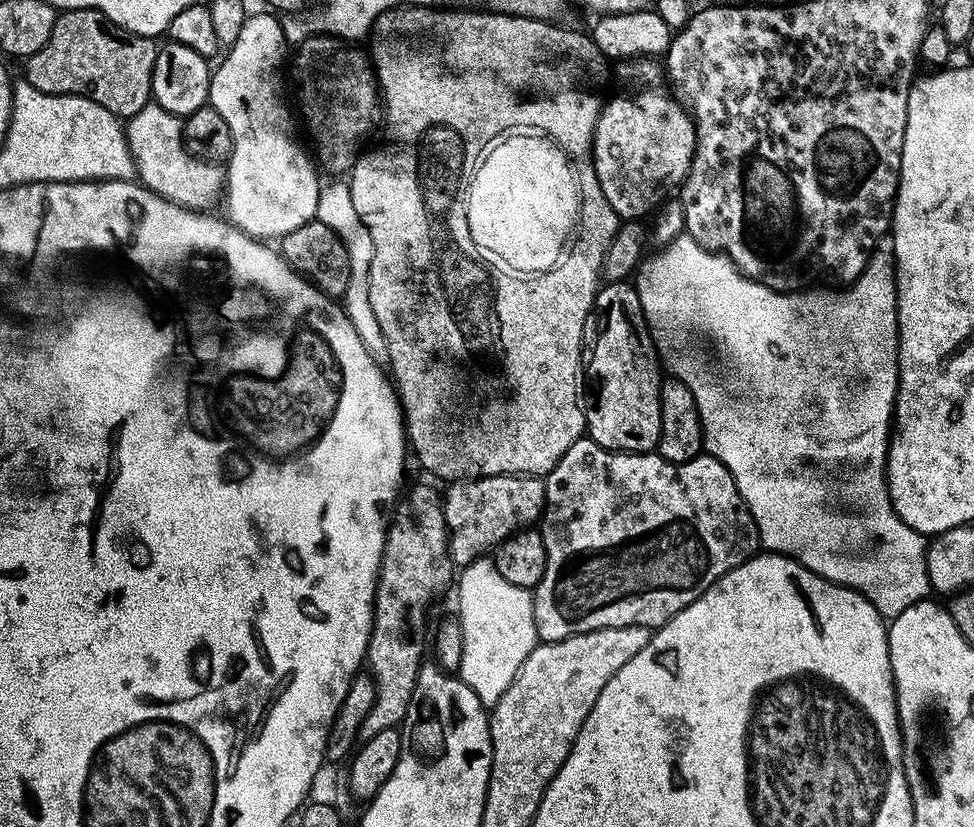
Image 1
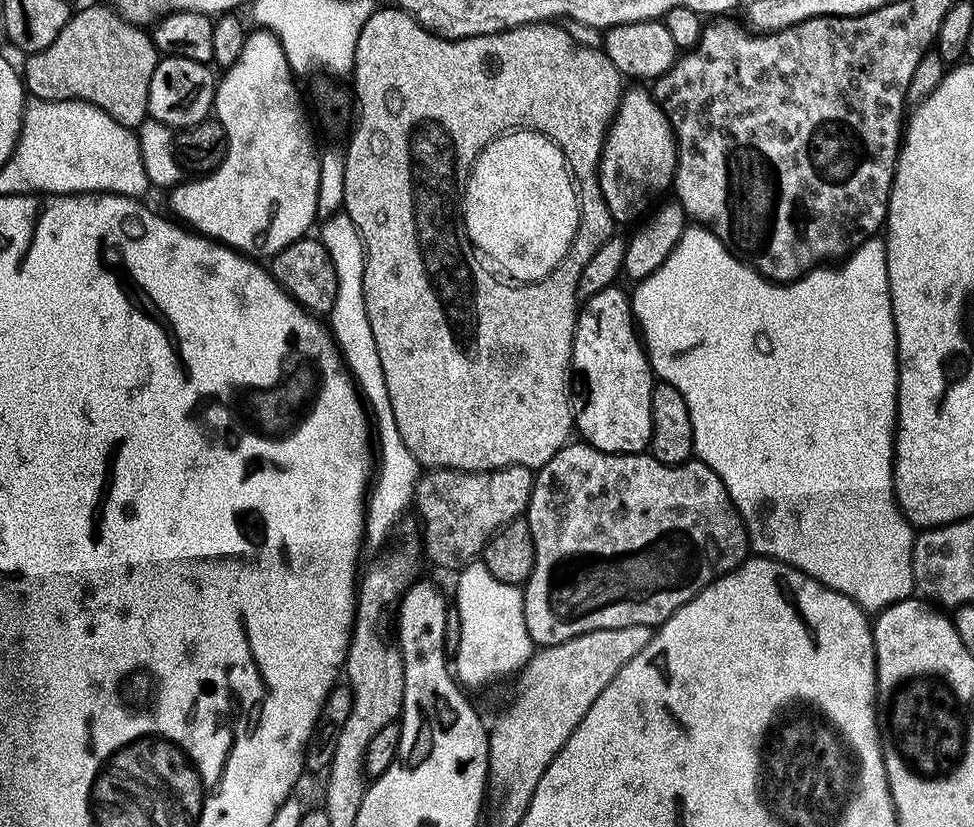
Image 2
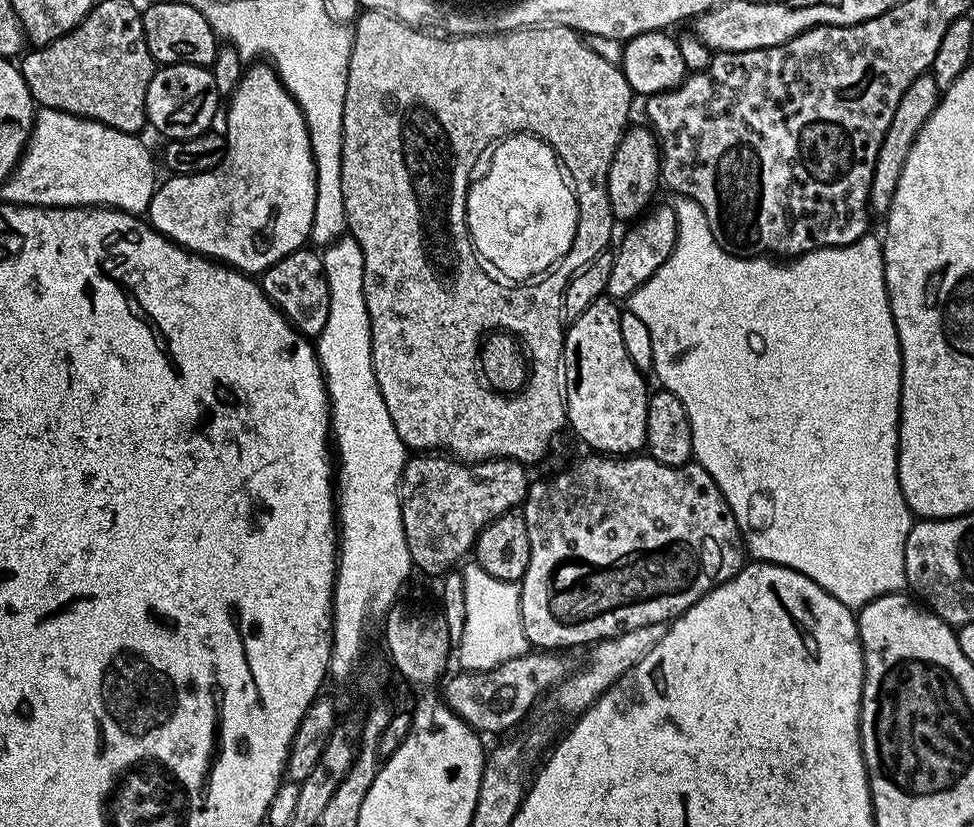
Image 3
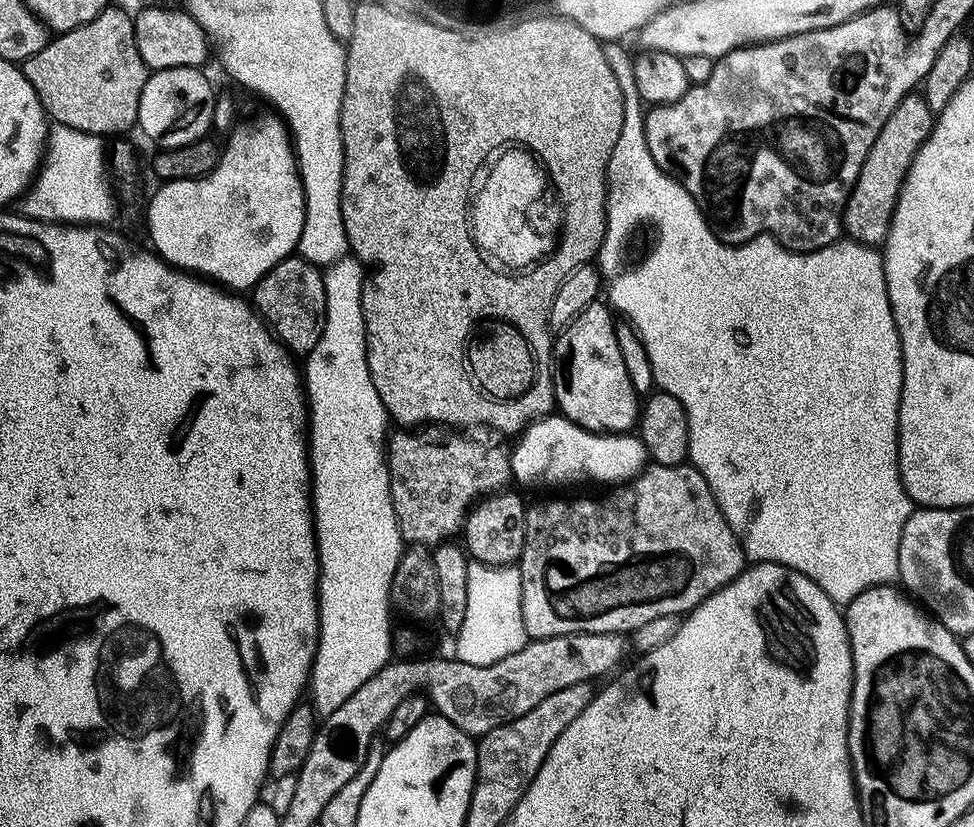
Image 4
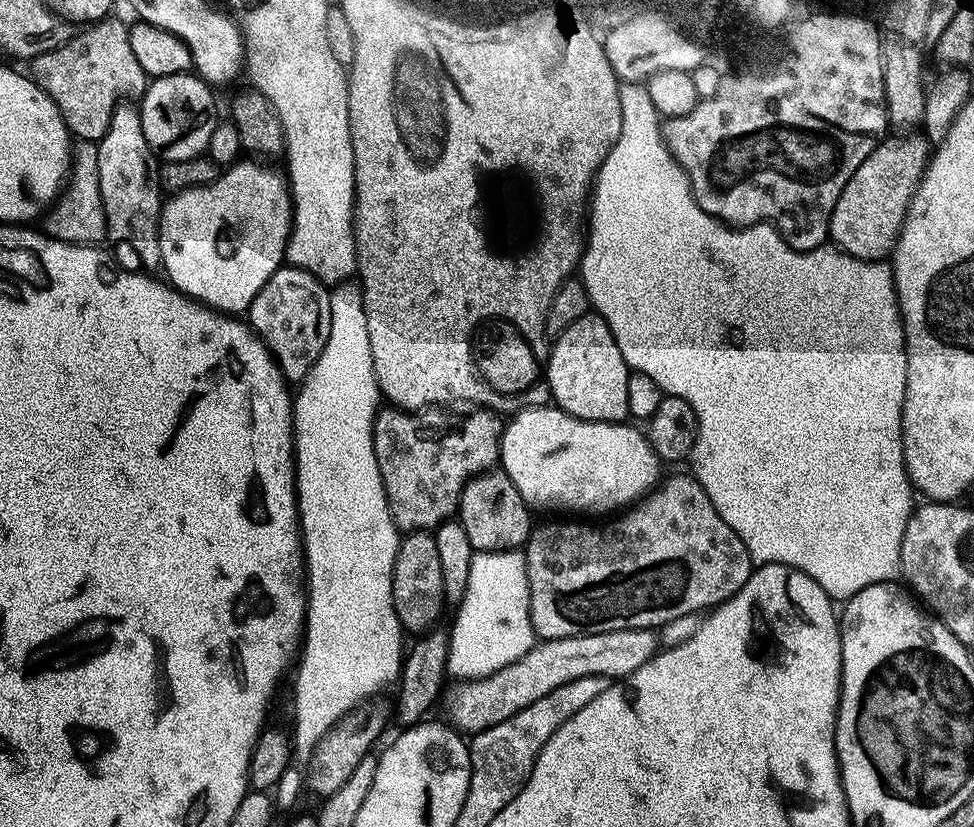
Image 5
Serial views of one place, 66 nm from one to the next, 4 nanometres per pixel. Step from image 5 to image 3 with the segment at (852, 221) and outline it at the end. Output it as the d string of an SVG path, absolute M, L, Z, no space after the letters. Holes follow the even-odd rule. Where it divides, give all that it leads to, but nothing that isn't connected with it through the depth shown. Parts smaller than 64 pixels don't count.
M928 72L914 78L914 82L906 86L906 94L898 98L898 110L894 110L894 118L890 118L890 126L886 129L886 138L882 138L882 146L878 150L878 158L874 166L874 178L868 195L868 202L873 213L887 213L894 198L894 190L898 186L898 178L902 174L902 166L906 166L906 154L910 154L910 146L914 146L914 138L918 138L922 126L926 126L930 114L939 104L941 95L941 88Z

